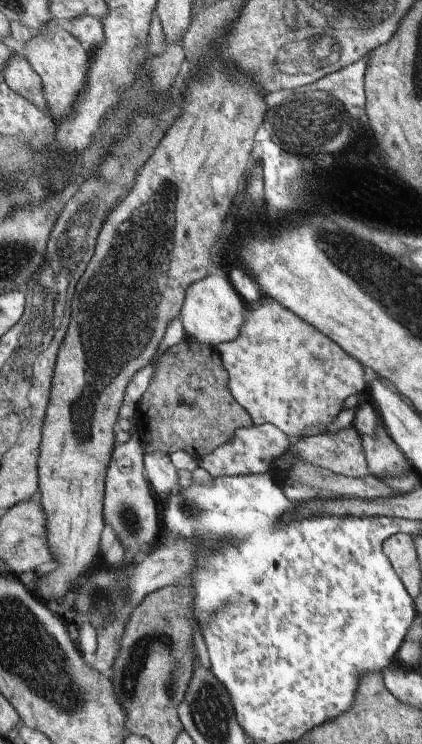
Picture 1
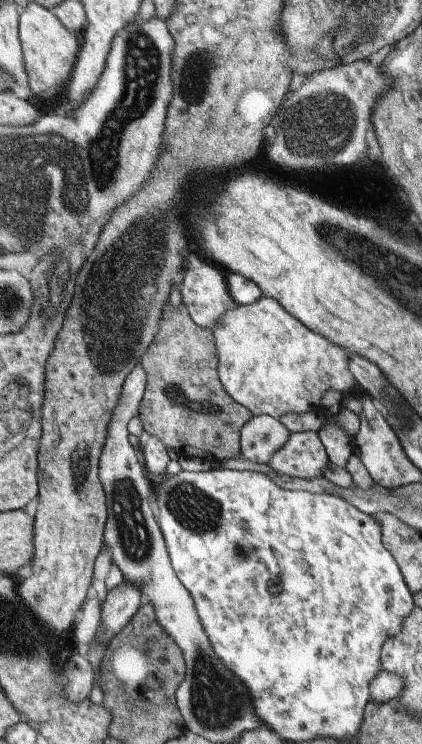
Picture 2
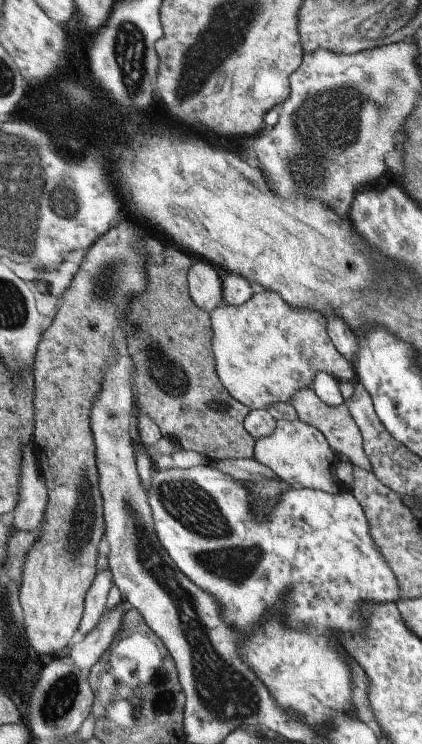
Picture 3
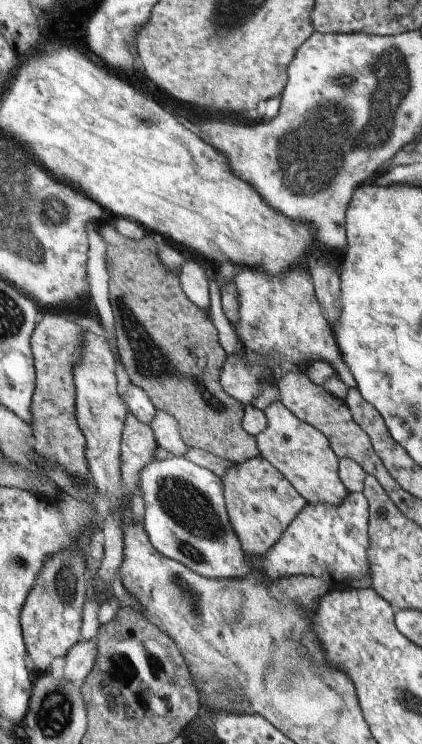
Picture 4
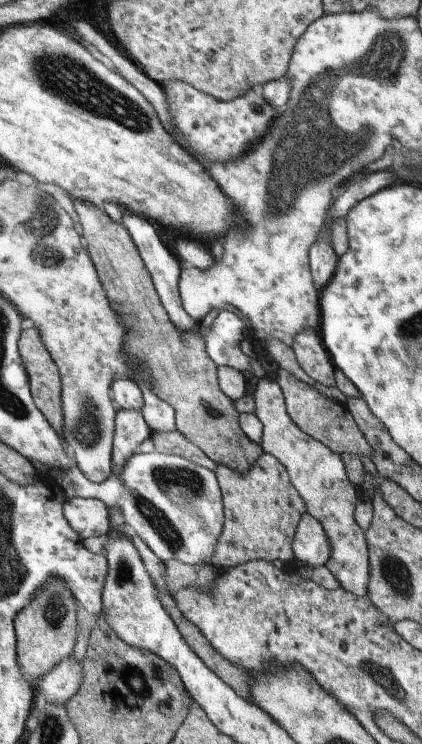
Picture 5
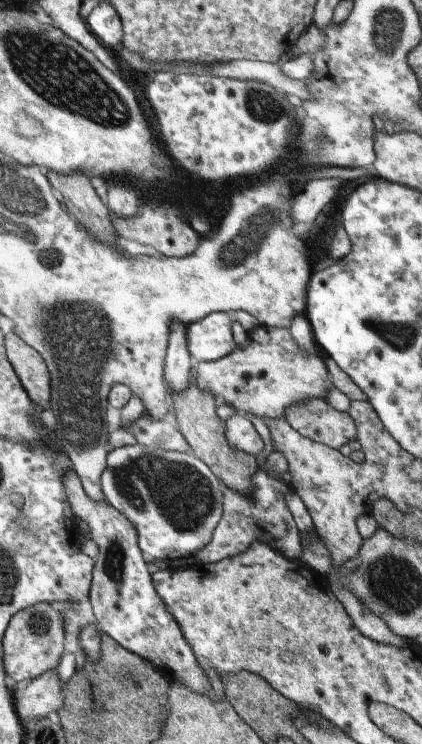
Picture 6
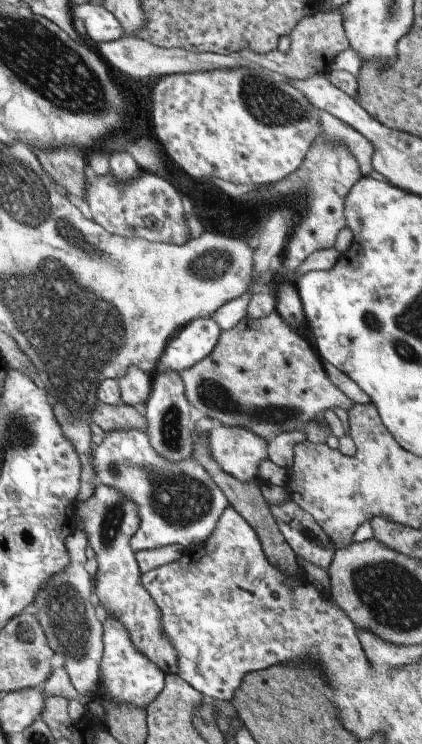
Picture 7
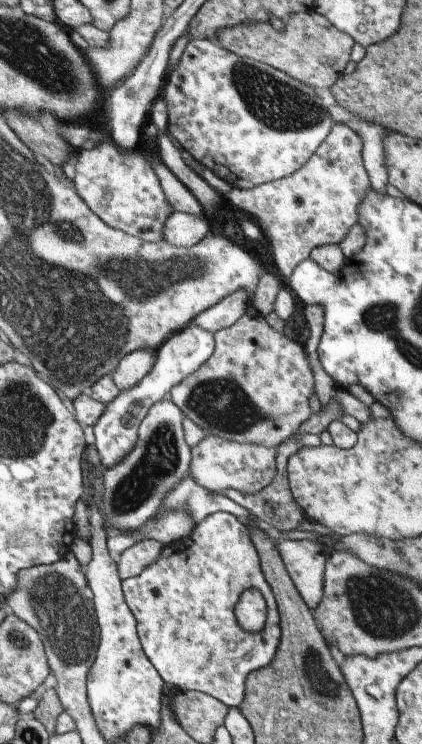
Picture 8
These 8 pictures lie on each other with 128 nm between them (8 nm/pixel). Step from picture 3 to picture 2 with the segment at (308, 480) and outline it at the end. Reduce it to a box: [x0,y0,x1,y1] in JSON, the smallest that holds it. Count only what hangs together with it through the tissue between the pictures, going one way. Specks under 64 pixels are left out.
[269,432,328,478]

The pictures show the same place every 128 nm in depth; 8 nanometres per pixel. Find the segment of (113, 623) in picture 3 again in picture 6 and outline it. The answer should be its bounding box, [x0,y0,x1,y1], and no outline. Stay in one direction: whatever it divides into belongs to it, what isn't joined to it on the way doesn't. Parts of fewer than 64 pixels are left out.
[13,668,65,726]

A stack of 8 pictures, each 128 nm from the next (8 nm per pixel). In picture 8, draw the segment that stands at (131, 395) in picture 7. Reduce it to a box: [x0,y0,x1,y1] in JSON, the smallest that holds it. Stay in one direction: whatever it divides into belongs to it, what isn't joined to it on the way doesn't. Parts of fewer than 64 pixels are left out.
[109,348,155,392]

